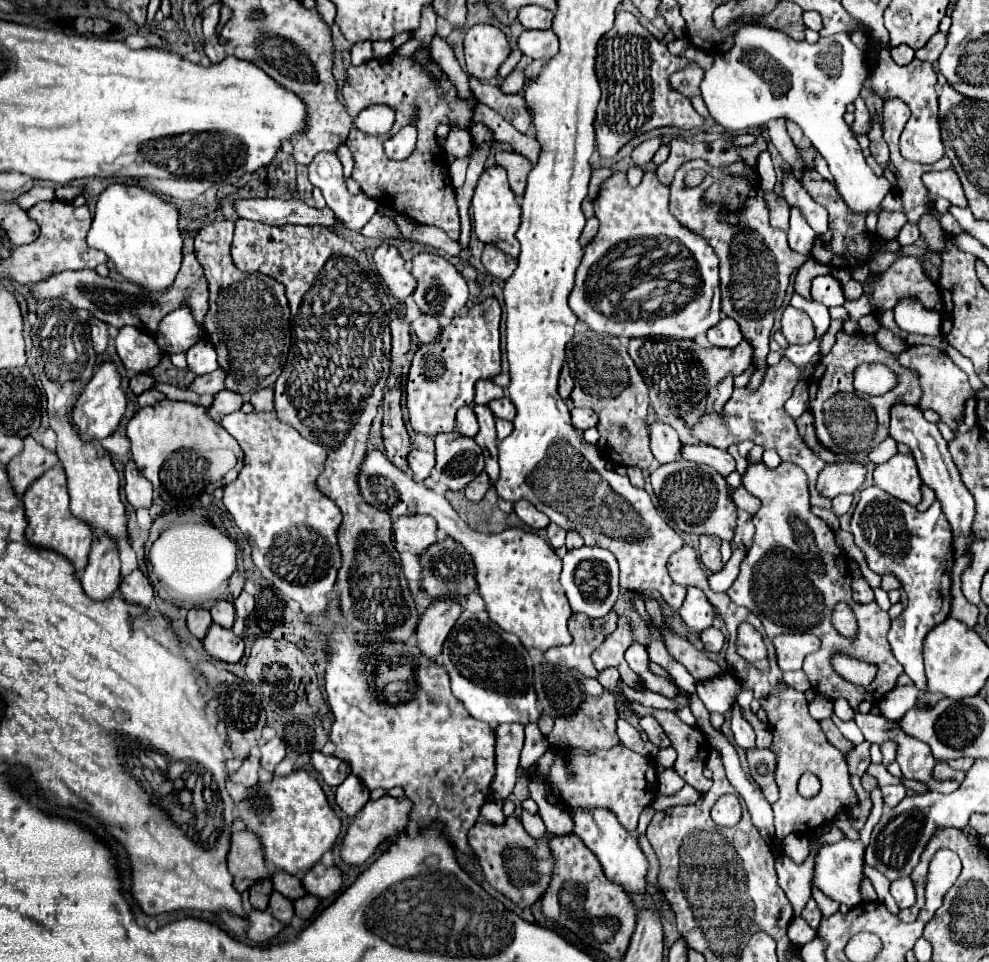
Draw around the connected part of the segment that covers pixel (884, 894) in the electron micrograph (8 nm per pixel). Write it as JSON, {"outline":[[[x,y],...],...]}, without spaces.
{"outline":[[[865,866],[865,876],[871,880],[871,884],[873,884],[873,888],[875,888],[875,892],[877,892],[877,896],[879,896],[879,902],[883,902],[887,908],[891,908],[891,910],[897,910],[897,906],[895,906],[895,900],[893,900],[893,896],[889,894],[889,880],[881,874],[881,872],[877,872],[875,868],[871,868],[871,866]]]}

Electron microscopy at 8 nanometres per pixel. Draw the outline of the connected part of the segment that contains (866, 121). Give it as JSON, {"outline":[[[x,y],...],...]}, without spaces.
{"outline":[[[857,98],[853,104],[855,104],[855,120],[851,124],[853,134],[855,136],[857,134],[869,134],[869,130],[871,130],[871,116],[869,116],[869,110],[867,110],[863,98]]]}

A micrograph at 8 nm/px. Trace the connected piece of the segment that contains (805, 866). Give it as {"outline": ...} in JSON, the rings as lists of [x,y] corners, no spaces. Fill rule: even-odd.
{"outline":[[[787,856],[776,859],[775,868],[778,875],[778,884],[787,892],[787,898],[793,904],[795,916],[801,916],[807,900],[811,898],[811,880],[815,862],[793,864]]]}

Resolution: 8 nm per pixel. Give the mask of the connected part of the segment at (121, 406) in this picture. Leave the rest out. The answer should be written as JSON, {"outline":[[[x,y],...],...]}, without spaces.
{"outline":[[[103,362],[101,368],[87,382],[87,386],[83,388],[79,400],[75,402],[75,406],[71,410],[71,418],[73,418],[75,428],[79,430],[81,440],[85,440],[85,442],[103,440],[103,438],[107,438],[109,434],[113,434],[117,430],[119,420],[125,412],[125,404],[127,404],[125,394],[121,392],[119,384],[121,384],[121,378],[119,378],[117,366],[111,364],[111,362]]]}

